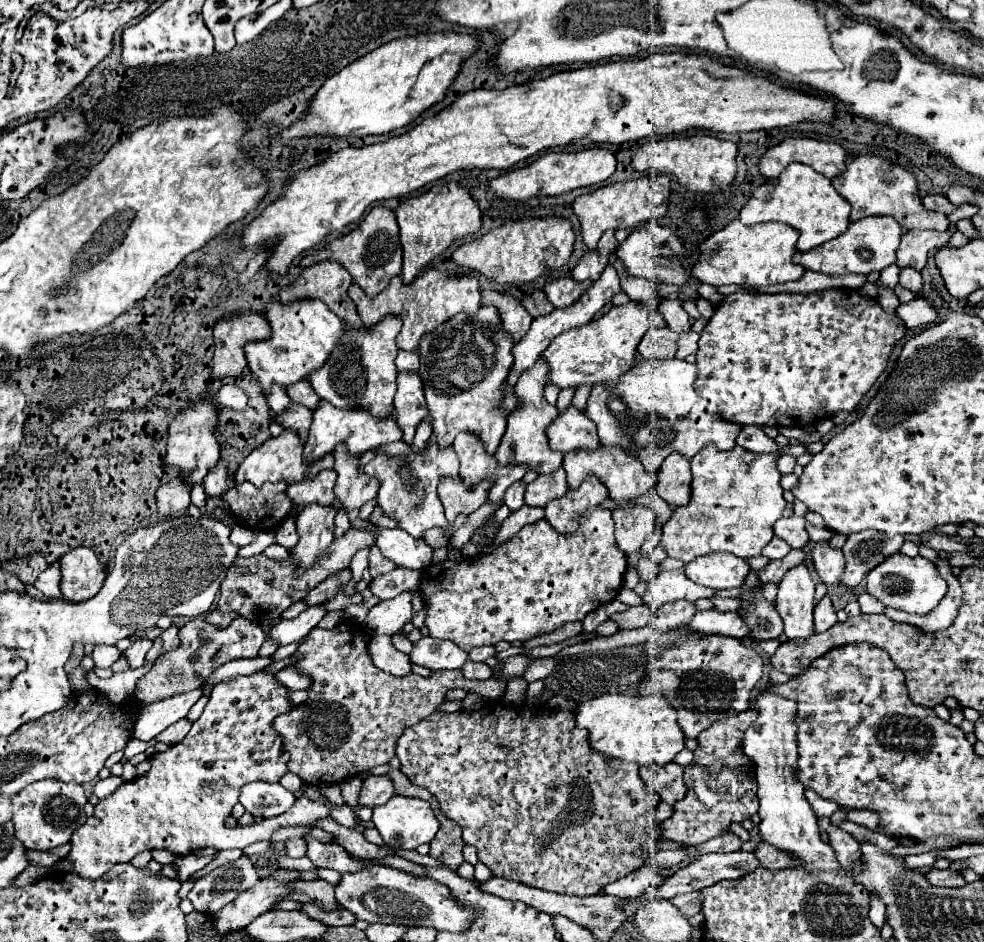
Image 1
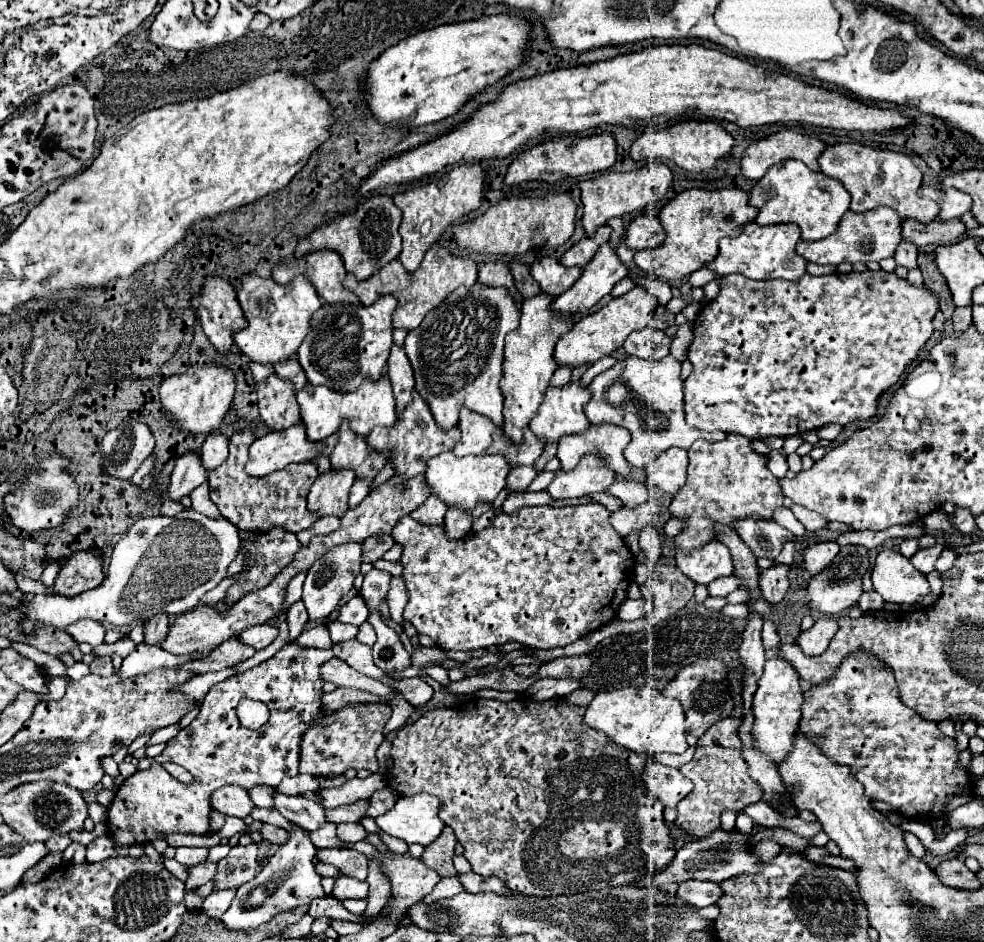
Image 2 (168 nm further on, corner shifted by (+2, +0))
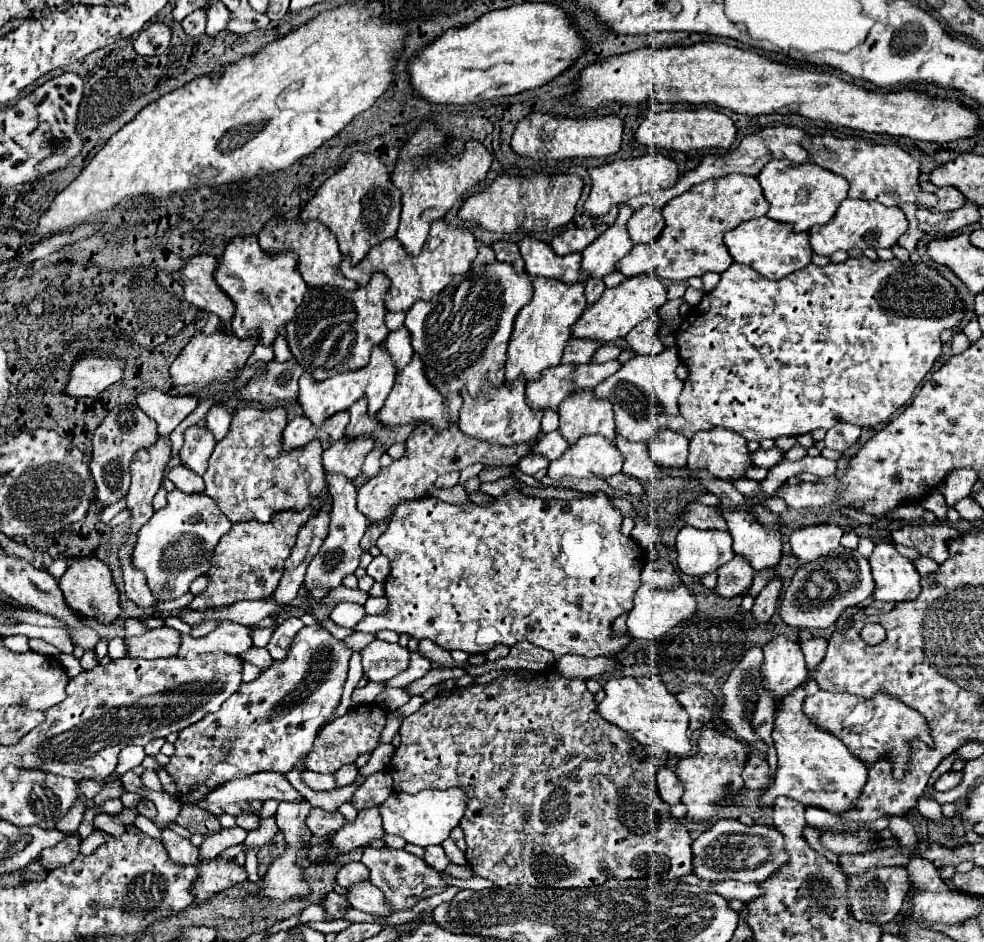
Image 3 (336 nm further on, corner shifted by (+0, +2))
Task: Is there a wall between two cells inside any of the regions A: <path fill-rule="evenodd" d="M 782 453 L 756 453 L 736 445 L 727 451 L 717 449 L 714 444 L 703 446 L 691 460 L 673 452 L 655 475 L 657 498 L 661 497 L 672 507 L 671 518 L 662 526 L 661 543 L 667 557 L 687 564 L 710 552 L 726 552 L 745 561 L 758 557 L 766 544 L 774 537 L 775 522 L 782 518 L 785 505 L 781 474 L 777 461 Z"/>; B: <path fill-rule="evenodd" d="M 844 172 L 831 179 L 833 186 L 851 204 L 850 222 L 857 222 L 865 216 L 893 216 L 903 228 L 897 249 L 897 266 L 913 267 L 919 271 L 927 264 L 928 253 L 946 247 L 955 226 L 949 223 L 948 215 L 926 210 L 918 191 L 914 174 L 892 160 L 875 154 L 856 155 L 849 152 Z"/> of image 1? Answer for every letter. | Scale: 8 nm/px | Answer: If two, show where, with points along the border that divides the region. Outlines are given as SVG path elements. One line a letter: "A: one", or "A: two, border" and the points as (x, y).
A: two, border (690, 461), (691, 481), (689, 499), (684, 505), (679, 505), (672, 509)
B: two, border (950, 226), (943, 231), (934, 229), (908, 229), (904, 231)

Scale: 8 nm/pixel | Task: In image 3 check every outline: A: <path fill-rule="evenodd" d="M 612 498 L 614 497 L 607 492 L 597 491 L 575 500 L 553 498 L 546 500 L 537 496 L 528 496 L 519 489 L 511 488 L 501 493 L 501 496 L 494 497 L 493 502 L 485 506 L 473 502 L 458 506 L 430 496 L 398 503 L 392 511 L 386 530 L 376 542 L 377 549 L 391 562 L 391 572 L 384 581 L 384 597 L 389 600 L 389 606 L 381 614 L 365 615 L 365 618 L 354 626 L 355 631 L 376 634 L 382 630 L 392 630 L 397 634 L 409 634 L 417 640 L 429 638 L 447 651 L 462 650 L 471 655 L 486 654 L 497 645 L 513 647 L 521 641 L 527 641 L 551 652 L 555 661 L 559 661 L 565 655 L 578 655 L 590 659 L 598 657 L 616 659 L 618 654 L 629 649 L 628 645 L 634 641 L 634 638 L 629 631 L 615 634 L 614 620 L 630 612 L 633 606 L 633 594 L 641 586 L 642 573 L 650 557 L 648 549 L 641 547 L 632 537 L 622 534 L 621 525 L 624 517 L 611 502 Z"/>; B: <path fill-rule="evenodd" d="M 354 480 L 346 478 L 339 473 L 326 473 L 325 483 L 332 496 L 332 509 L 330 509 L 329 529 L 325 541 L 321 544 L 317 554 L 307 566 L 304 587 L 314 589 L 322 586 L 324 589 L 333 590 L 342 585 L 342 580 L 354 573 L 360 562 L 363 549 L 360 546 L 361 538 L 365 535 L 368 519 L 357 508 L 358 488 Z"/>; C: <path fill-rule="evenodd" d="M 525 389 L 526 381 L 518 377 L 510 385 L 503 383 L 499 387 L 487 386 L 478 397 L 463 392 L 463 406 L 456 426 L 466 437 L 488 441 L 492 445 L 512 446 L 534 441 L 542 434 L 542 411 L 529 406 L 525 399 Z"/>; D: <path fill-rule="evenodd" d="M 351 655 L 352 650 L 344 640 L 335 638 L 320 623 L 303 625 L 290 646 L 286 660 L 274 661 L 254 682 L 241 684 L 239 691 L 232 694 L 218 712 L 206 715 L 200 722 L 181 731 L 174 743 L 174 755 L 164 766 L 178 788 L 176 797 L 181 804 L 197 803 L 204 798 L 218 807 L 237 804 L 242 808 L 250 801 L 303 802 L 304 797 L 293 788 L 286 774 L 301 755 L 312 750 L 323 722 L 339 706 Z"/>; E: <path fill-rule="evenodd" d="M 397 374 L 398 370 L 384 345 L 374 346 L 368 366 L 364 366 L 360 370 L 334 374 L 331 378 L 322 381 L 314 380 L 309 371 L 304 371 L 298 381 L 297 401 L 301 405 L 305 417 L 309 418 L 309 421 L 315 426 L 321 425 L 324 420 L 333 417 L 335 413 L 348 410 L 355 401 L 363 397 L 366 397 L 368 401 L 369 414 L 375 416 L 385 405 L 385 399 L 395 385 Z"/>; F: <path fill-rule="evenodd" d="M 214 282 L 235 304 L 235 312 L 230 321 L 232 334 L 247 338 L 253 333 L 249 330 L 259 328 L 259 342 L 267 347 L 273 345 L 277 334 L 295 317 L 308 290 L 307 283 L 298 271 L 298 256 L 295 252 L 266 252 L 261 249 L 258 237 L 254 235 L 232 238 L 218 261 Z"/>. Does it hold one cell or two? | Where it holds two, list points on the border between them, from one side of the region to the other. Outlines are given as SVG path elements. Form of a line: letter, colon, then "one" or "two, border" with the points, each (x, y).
A: one
B: one
C: one
D: two, border (285, 775), (272, 770), (261, 770), (248, 776), (225, 781), (215, 786), (206, 797)
E: one
F: one

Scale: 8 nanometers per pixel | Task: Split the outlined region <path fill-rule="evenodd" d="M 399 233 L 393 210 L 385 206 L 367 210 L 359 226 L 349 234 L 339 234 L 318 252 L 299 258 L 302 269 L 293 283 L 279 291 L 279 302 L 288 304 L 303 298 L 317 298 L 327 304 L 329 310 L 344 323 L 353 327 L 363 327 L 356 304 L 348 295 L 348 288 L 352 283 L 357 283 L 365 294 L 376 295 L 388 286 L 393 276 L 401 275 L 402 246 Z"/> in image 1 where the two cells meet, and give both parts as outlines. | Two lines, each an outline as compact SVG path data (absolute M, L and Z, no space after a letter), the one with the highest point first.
M376 206L367 210L359 226L349 234L339 234L334 240L322 246L318 252L300 257L300 266L307 267L324 260L338 262L348 270L354 283L357 283L365 294L379 294L388 286L393 276L401 275L402 272L402 246L399 233L395 212L385 206Z
M324 260L324 262L302 267L295 281L279 291L279 302L288 304L303 298L317 298L327 304L329 310L335 313L344 323L349 323L353 327L363 327L363 321L361 321L361 316L357 312L356 304L348 295L348 288L352 283L354 283L353 277L342 264Z

